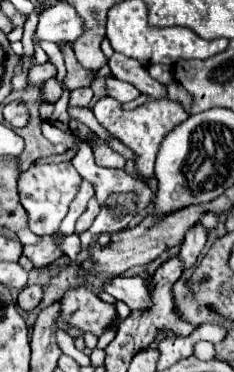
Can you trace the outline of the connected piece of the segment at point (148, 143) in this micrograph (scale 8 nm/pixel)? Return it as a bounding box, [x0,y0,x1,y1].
[94,98,188,178]

